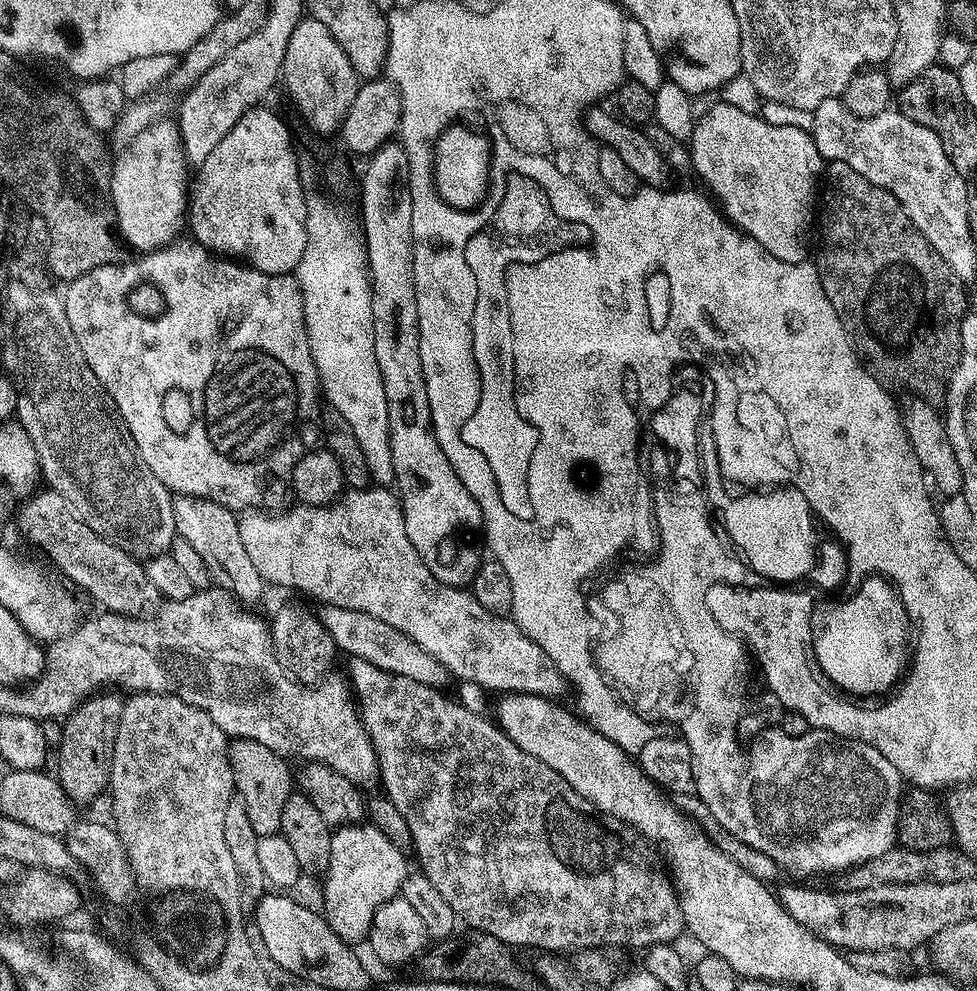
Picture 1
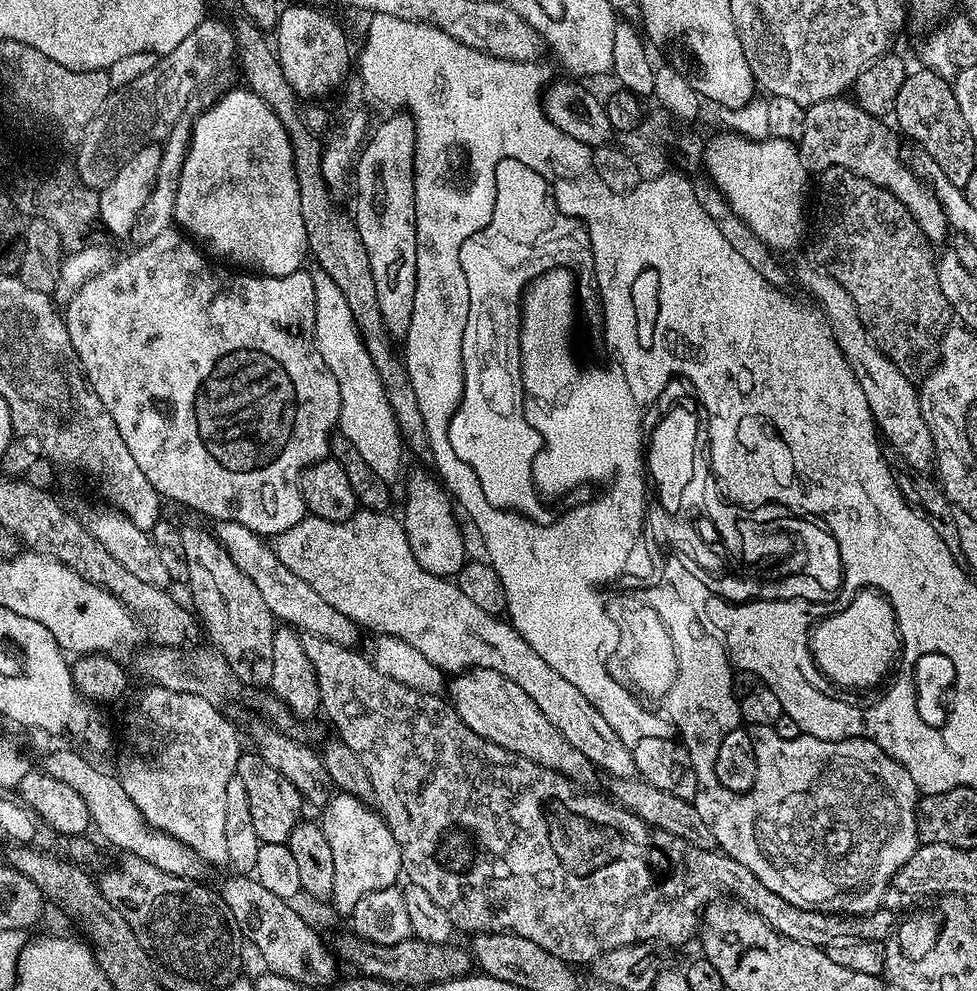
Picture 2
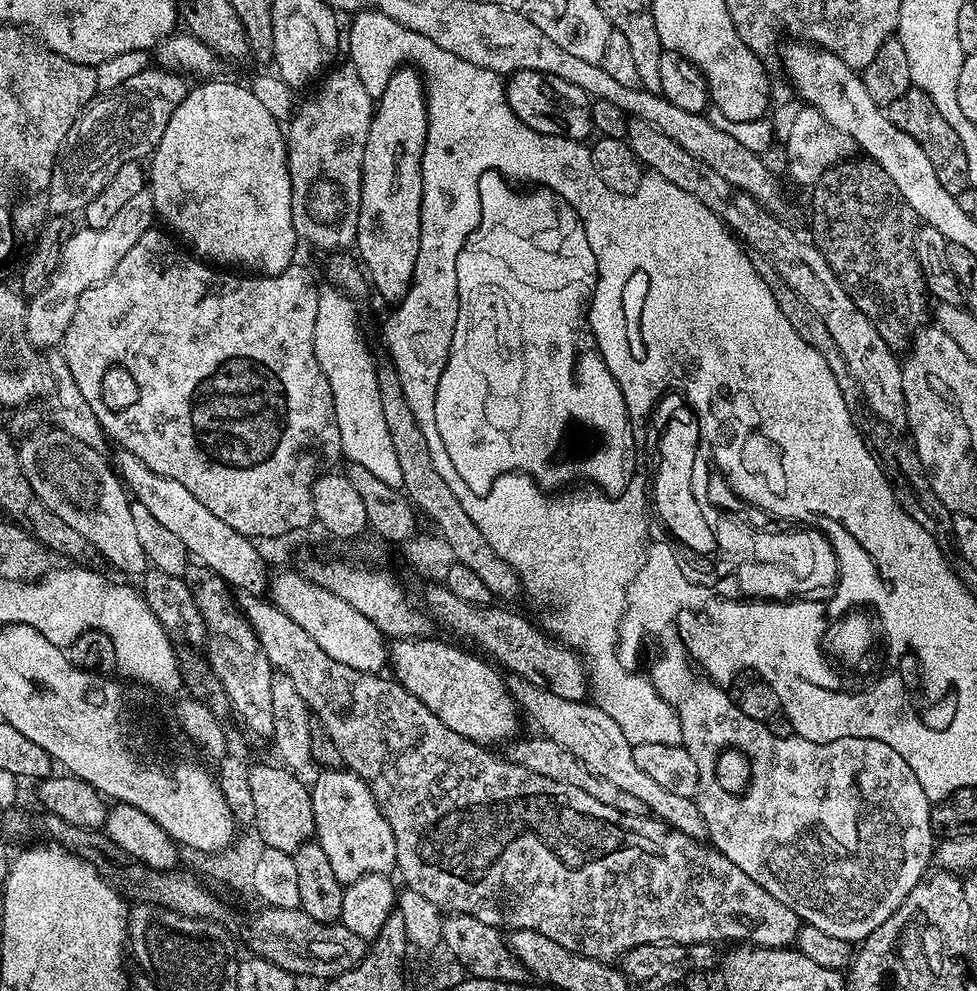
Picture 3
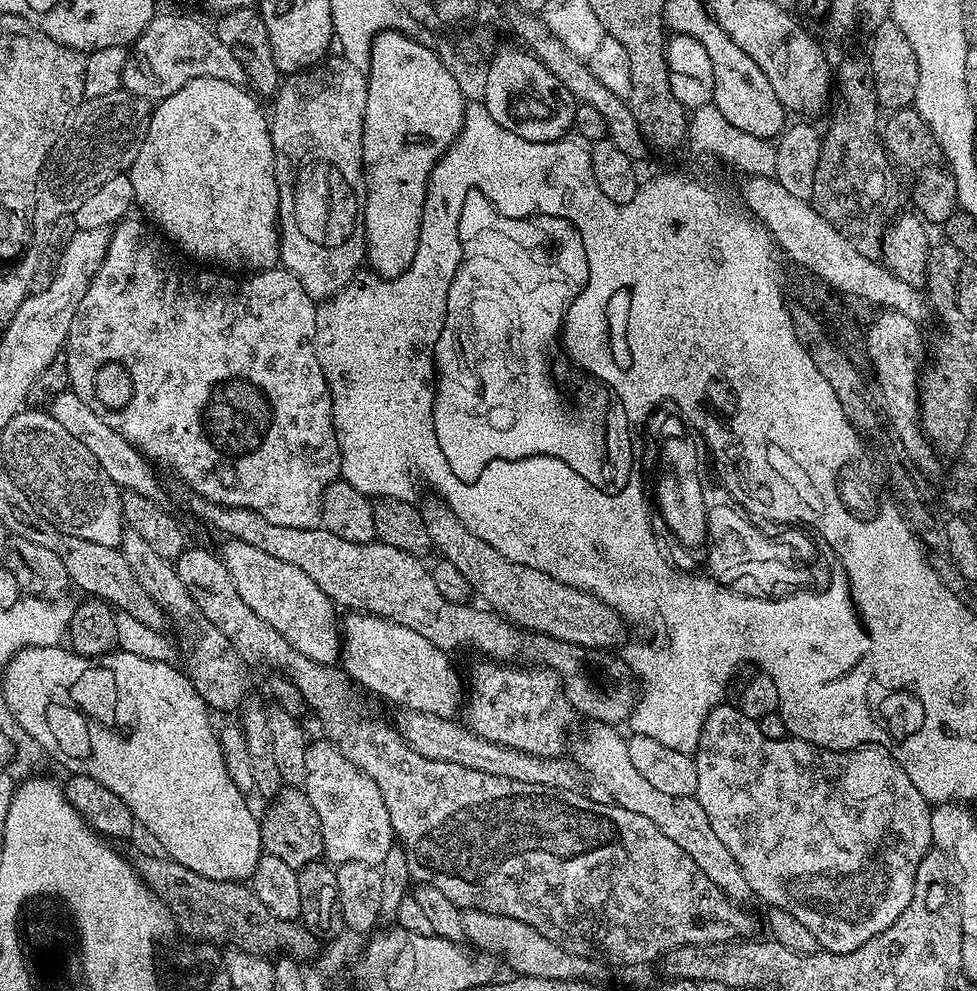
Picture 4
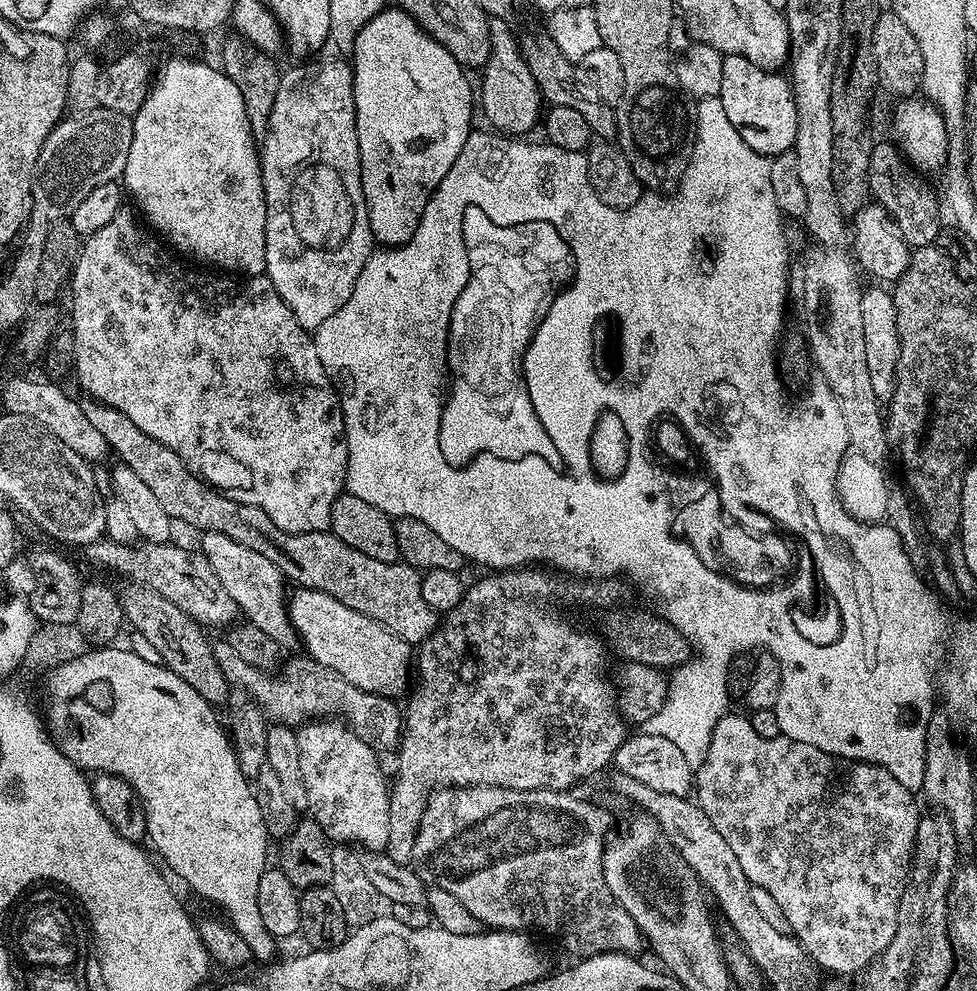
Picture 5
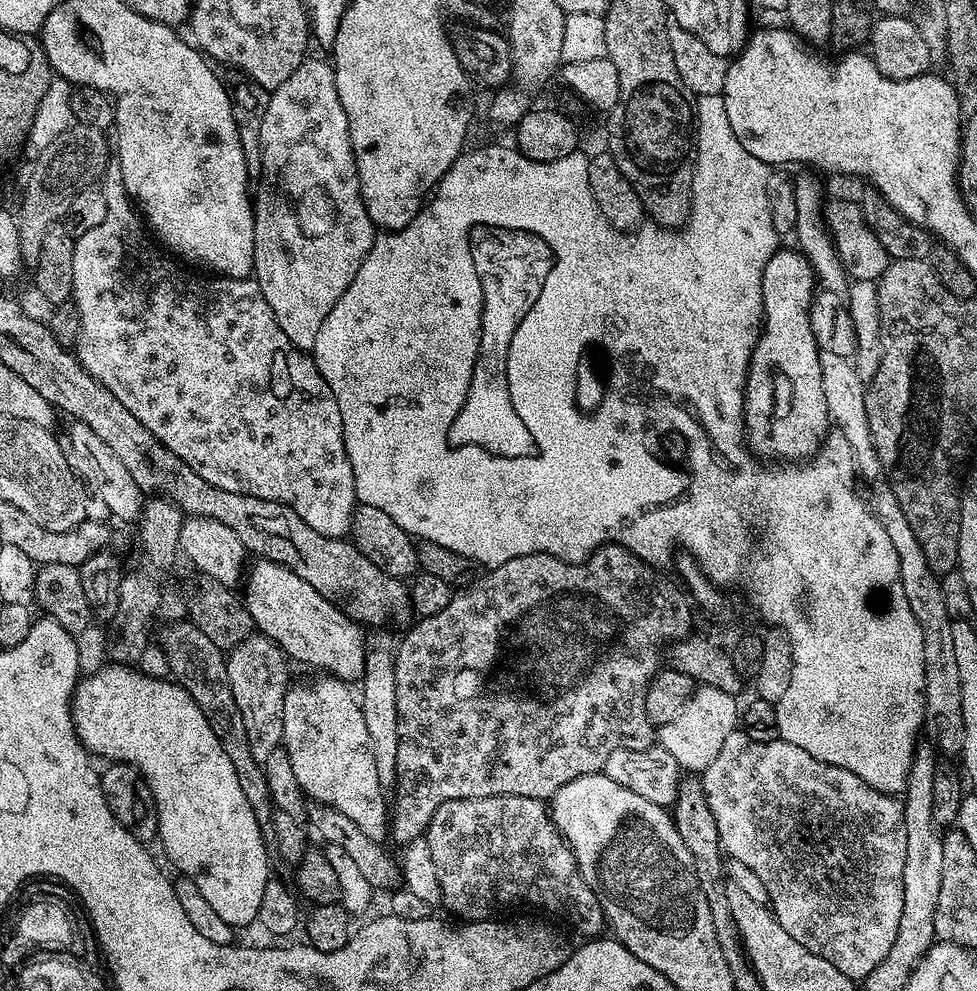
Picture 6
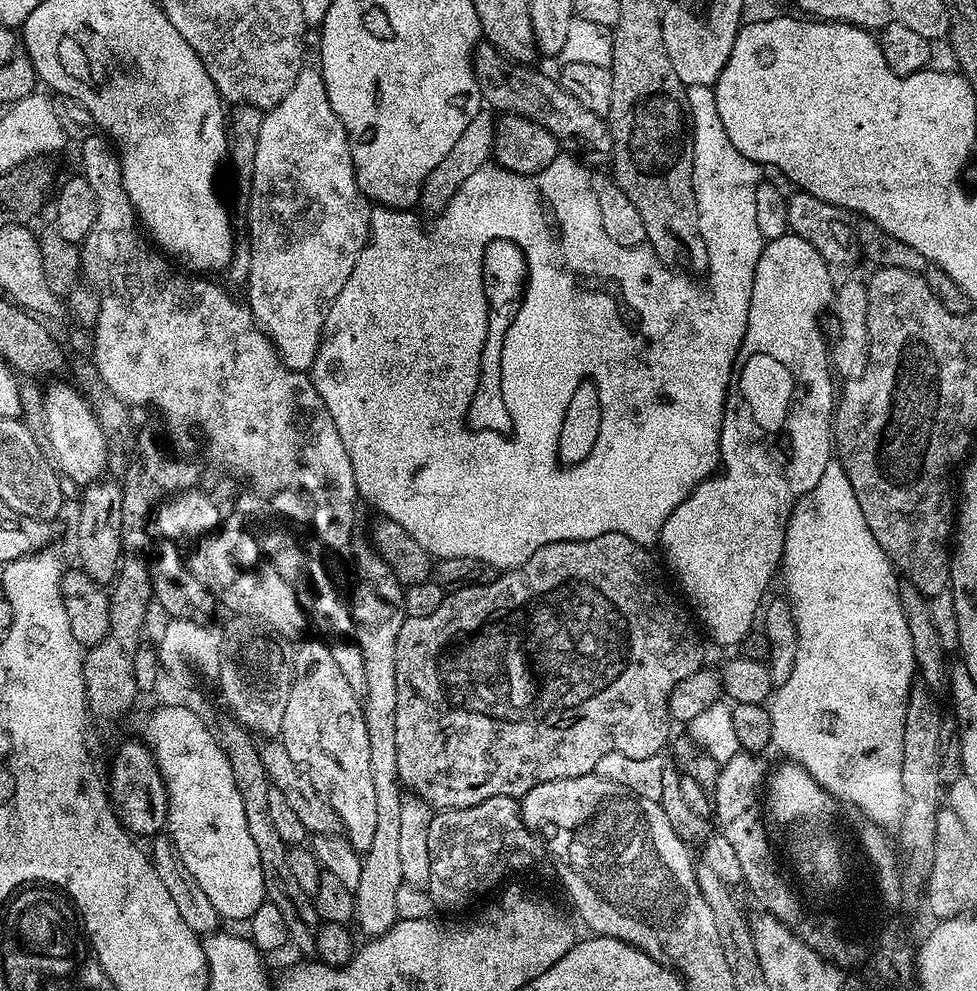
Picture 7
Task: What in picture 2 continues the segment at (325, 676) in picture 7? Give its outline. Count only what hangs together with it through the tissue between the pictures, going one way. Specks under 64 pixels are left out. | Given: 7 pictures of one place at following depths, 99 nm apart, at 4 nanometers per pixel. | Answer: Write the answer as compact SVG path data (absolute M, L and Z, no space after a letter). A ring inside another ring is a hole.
M337 791L329 795L322 812L324 817L319 817L318 823L326 834L326 842L330 842L330 858L334 858L334 890L330 904L350 914L367 892L393 887L396 879L401 879L400 847L379 811L356 796Z

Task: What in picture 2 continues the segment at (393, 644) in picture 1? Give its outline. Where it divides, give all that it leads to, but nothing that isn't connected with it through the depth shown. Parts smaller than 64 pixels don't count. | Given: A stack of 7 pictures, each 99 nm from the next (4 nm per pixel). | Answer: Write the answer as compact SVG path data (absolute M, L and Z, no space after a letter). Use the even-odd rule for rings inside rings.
M221 520L215 525L214 535L226 550L226 554L230 554L234 566L238 566L238 570L242 570L242 574L246 574L246 578L250 578L254 586L258 586L266 606L277 621L301 633L324 637L328 641L338 642L339 645L355 647L358 644L360 632L357 625L353 624L350 618L346 618L346 614L338 614L338 610L334 610L330 602L318 598L318 593L312 587L306 586L306 582L298 578L298 574L290 574L290 570L286 570L286 566L278 562L275 549L269 545L267 548L264 545L267 543L257 532L246 530L246 526L233 520Z

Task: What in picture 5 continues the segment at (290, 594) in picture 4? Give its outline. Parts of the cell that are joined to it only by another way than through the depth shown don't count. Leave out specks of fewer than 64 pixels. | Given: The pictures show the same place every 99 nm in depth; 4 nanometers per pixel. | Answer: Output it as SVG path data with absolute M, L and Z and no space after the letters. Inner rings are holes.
M206 532L199 539L198 551L206 558L206 562L210 562L210 570L214 570L218 582L222 582L222 587L228 591L230 598L234 598L243 619L270 636L284 650L297 647L299 636L286 615L286 578L280 573L278 566L274 566L270 558L250 550L250 546L242 546L242 542L226 538L226 534Z

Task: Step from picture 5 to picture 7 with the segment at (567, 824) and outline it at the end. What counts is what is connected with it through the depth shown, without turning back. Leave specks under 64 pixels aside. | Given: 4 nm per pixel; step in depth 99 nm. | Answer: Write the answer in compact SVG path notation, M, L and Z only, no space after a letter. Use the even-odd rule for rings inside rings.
M495 796L494 798L486 798L486 802L478 802L478 806L470 806L469 808L445 808L437 811L433 815L432 821L430 822L430 882L428 883L427 890L432 899L433 905L437 909L440 908L460 908L463 904L471 902L475 896L480 896L483 892L491 890L495 884L503 885L511 872L524 872L527 868L532 868L536 864L536 859L539 858L541 852L542 856L542 844L538 839L535 832L524 824L524 820L520 817L520 809L517 801L511 796Z

